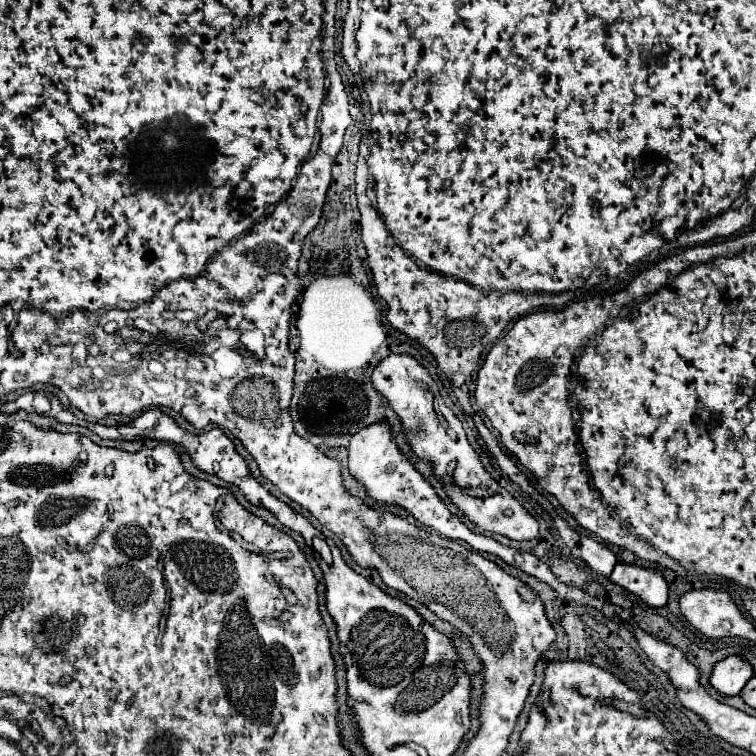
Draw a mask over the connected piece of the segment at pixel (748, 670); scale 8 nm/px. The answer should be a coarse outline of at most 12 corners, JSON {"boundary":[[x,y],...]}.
{"boundary":[[743,656],[715,664],[711,686],[735,696],[755,670]]}

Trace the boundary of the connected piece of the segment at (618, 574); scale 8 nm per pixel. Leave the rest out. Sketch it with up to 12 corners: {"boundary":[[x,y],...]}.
{"boundary":[[617,562],[609,578],[653,608],[667,604],[655,568]]}

